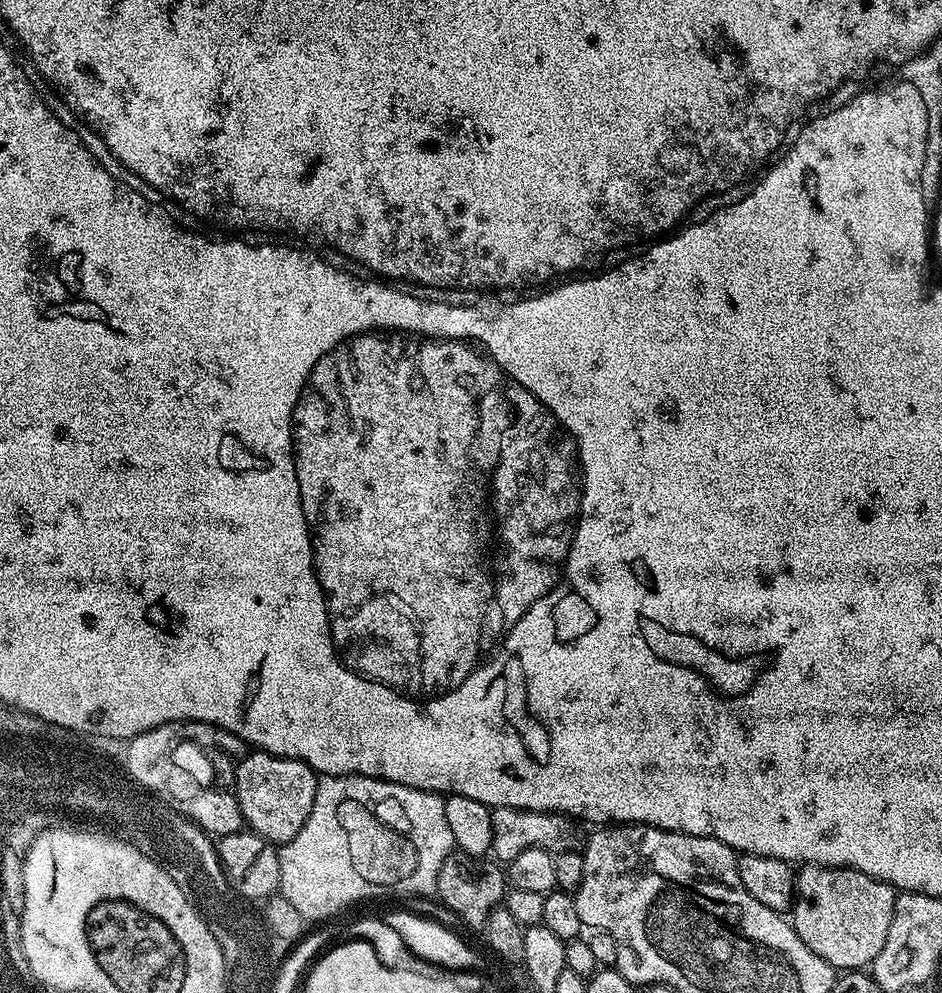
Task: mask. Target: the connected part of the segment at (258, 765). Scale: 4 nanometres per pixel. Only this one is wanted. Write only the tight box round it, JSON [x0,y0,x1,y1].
[234,751,317,846]

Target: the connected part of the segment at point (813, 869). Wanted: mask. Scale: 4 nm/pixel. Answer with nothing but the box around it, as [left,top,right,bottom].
[790,864,897,970]

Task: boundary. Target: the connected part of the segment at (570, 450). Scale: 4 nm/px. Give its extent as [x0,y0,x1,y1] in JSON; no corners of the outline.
[292,334,582,698]

